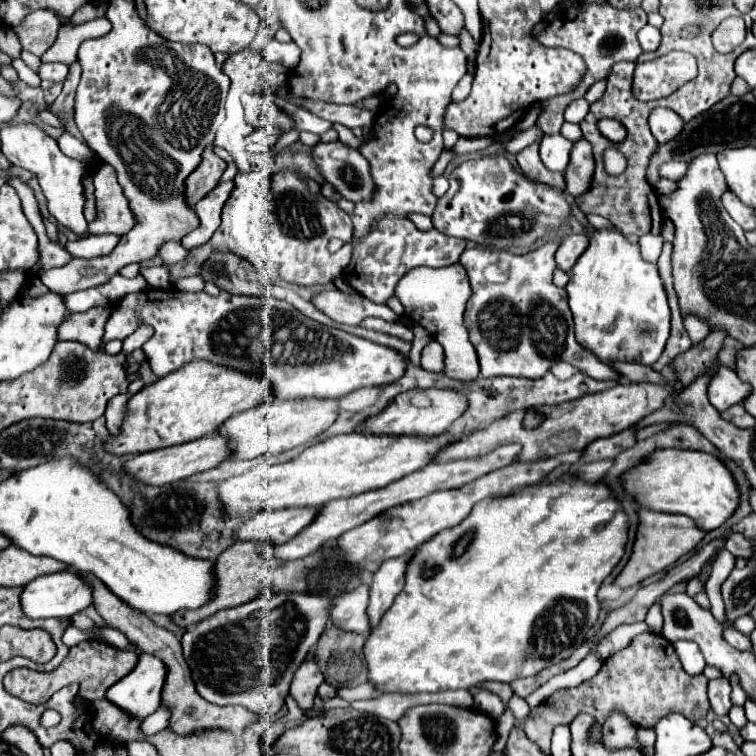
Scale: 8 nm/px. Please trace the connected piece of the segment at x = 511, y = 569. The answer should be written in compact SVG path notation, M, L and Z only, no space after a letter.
M564 477L554 481L544 479L538 485L522 487L514 491L512 495L490 497L486 501L480 501L472 509L470 517L462 521L462 525L456 525L454 529L446 529L438 533L436 537L428 539L426 543L422 543L420 547L416 547L406 567L408 591L402 591L396 597L392 609L386 611L378 629L372 629L366 641L366 661L368 661L368 673L370 673L368 679L386 693L436 693L446 689L470 689L472 685L478 685L482 681L510 683L514 679L540 673L542 669L556 665L562 659L568 659L586 641L588 629L596 623L600 615L602 607L598 601L598 589L602 581L618 565L618 561L622 559L626 551L628 527L630 527L630 521L624 513L624 507L620 505L616 493L608 485L582 481L576 477Z

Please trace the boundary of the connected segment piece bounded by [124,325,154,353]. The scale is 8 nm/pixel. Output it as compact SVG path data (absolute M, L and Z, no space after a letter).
M140 325L130 337L124 339L124 353L130 353L134 349L140 349L150 337L152 337L154 330L148 325Z

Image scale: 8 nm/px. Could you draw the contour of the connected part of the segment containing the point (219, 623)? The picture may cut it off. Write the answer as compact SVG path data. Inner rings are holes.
M262 593L262 597L234 609L218 611L214 617L208 617L196 625L194 631L188 631L182 637L184 659L196 679L196 691L200 697L214 705L242 705L252 713L262 717L276 715L288 697L288 685L298 669L318 643L326 623L328 623L328 597L314 595L288 595L288 593Z

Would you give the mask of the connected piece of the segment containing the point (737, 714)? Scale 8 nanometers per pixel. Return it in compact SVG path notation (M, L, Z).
M733 705L729 711L728 716L731 723L733 723L733 725L738 729L741 729L747 723L747 718L742 706Z

